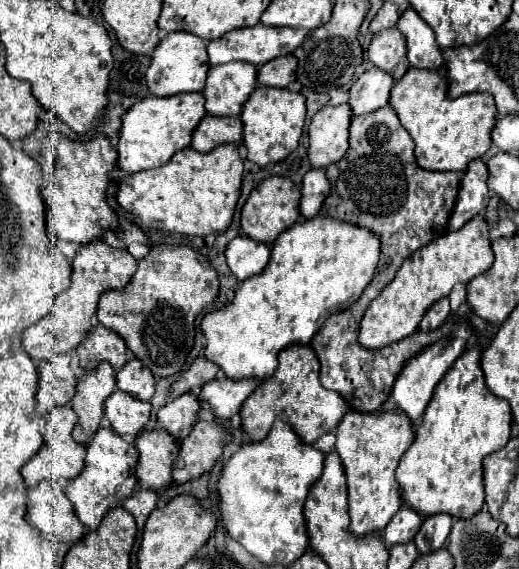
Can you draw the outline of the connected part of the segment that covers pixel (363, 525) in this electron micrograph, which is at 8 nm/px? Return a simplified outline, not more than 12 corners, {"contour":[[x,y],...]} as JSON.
{"contour":[[399,409],[347,411],[335,451],[351,531],[413,541],[395,469],[413,443]]}

